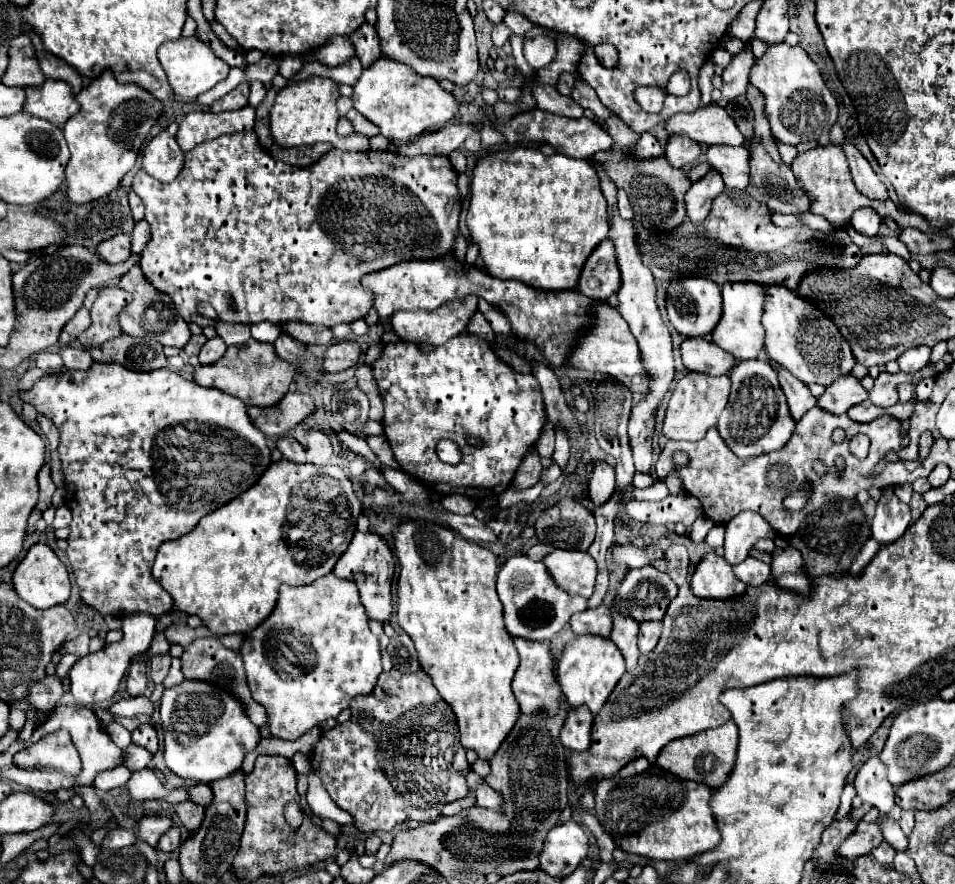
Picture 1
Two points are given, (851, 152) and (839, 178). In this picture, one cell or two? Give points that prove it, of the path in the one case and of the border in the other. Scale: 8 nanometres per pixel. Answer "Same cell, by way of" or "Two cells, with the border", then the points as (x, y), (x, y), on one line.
Two cells, with the border (841, 147), (844, 155), (847, 157), (848, 171), (851, 171), (852, 183), (855, 183), (857, 190), (862, 192), (863, 196), (873, 200), (888, 200)

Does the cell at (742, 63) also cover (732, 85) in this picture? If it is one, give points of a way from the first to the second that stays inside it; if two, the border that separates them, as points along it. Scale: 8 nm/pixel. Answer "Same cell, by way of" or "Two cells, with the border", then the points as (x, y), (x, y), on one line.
Same cell, by way of (734, 85)

